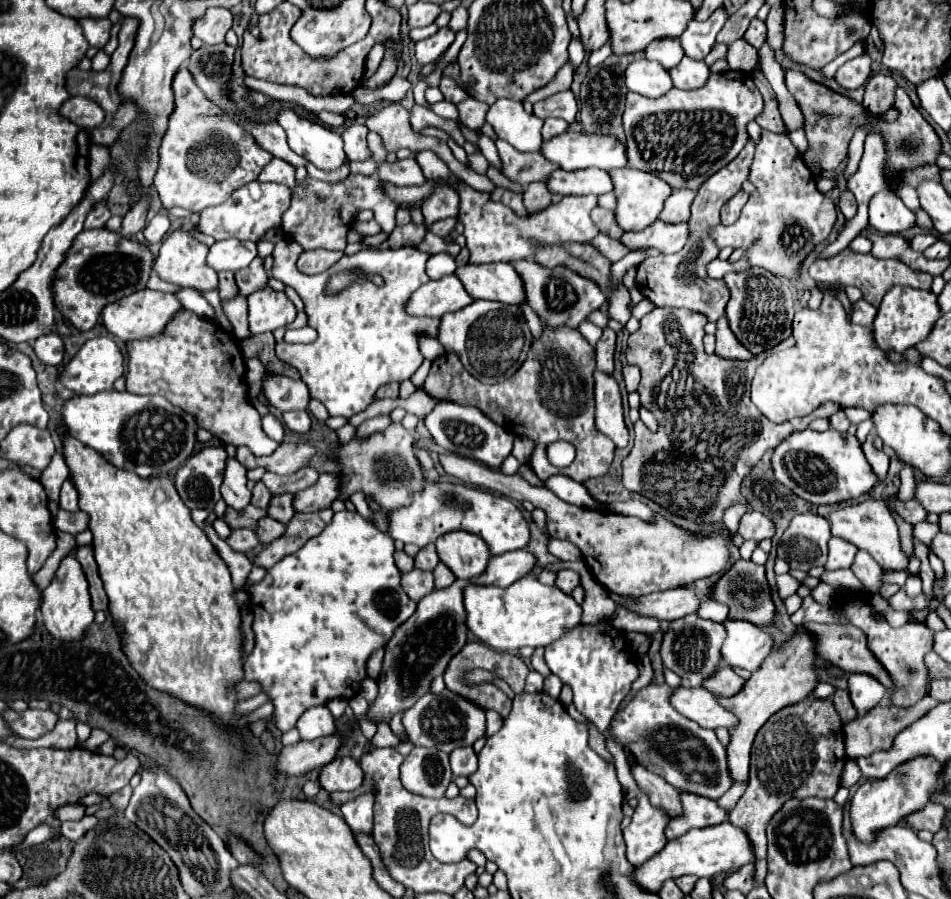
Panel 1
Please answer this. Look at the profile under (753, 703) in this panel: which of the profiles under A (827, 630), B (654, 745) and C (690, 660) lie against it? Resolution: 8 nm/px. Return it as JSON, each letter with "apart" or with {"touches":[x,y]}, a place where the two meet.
{"A":{"touches":[812,636]},"B":{"touches":[727,764]},"C":"apart"}

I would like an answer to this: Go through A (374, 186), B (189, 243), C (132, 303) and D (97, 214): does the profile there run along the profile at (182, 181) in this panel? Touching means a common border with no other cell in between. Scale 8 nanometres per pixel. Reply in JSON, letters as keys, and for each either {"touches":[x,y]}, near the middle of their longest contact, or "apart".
{"A":"apart","B":"apart","C":"apart","D":"apart"}

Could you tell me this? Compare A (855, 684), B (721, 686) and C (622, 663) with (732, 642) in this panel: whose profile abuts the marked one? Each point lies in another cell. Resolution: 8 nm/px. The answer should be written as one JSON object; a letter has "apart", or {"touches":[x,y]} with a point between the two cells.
{"A":"apart","B":{"touches":[727,664]},"C":"apart"}

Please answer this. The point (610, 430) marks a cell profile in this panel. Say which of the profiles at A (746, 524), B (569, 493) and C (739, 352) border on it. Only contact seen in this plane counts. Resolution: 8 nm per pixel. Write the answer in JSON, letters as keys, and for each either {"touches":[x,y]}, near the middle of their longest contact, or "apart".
{"A":"apart","B":"apart","C":"apart"}

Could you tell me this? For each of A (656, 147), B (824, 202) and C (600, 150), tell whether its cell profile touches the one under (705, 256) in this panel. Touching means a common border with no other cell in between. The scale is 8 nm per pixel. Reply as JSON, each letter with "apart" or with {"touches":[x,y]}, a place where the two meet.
{"A":{"touches":[723,166]},"B":{"touches":[712,237]},"C":"apart"}

